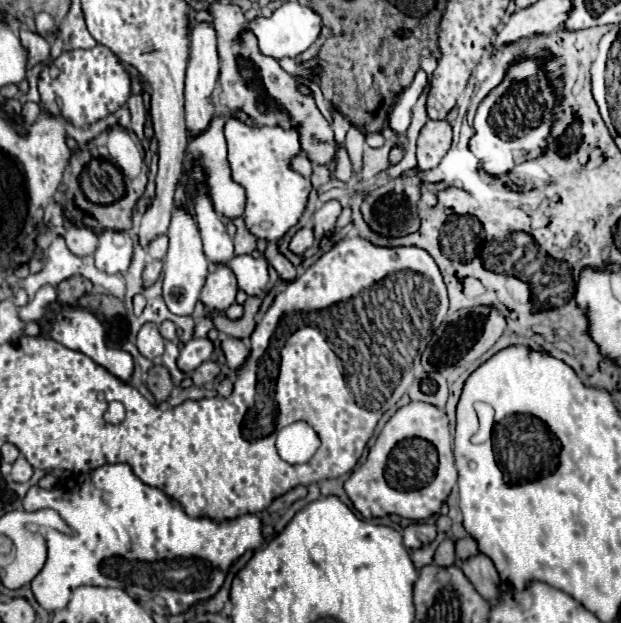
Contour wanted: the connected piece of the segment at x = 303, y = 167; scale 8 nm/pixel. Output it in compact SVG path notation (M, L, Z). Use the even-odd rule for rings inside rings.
M300 154L300 156L296 156L296 160L292 160L292 168L296 168L296 172L300 172L302 176L310 178L310 176L312 176L312 168L314 168L314 164L312 164L312 160L310 160L308 156Z

